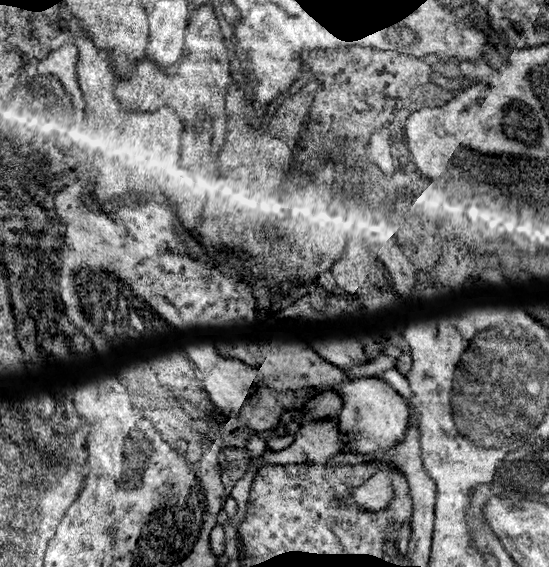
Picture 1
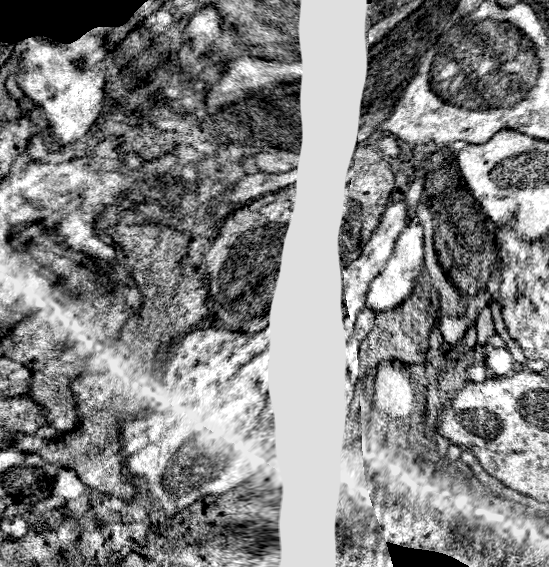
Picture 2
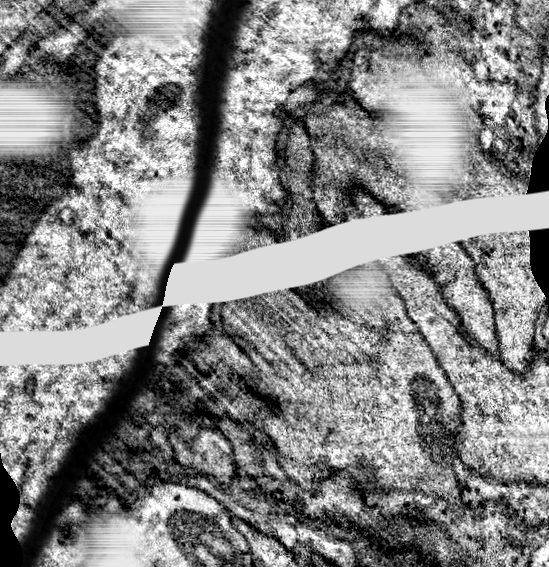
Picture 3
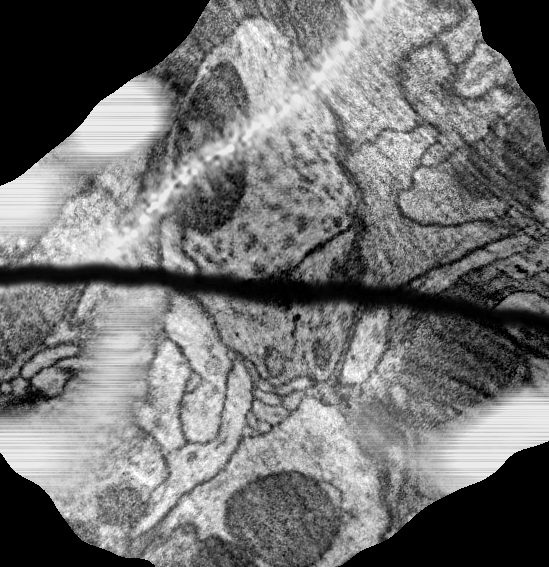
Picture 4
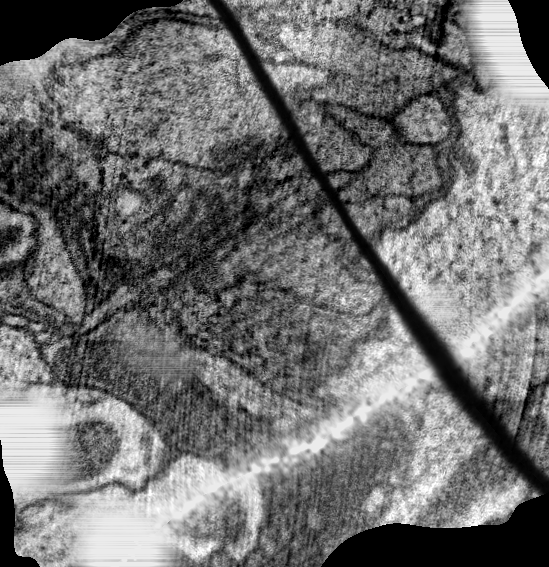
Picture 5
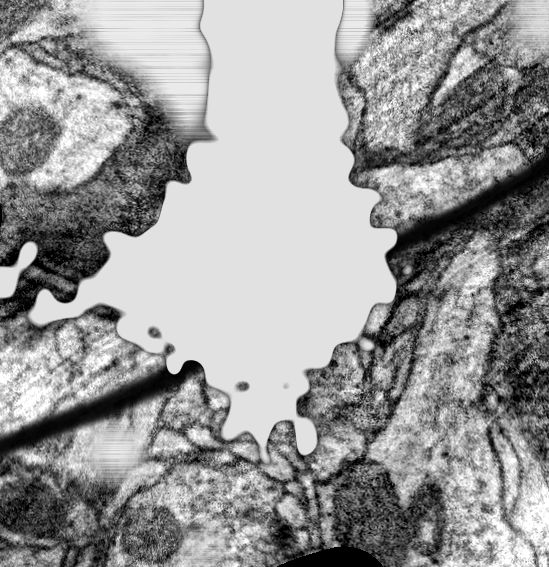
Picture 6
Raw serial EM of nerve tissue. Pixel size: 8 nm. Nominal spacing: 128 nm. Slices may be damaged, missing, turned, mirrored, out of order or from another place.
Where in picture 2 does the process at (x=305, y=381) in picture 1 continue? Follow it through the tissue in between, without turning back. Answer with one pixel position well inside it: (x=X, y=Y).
(x=401, y=271)

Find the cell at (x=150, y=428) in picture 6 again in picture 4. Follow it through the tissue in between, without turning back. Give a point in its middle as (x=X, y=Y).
(x=191, y=467)

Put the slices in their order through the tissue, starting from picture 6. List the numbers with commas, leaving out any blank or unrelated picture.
6, 4, 1, 2, 5, 3

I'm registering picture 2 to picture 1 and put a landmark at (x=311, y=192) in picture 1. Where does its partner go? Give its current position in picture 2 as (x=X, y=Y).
(x=110, y=239)

